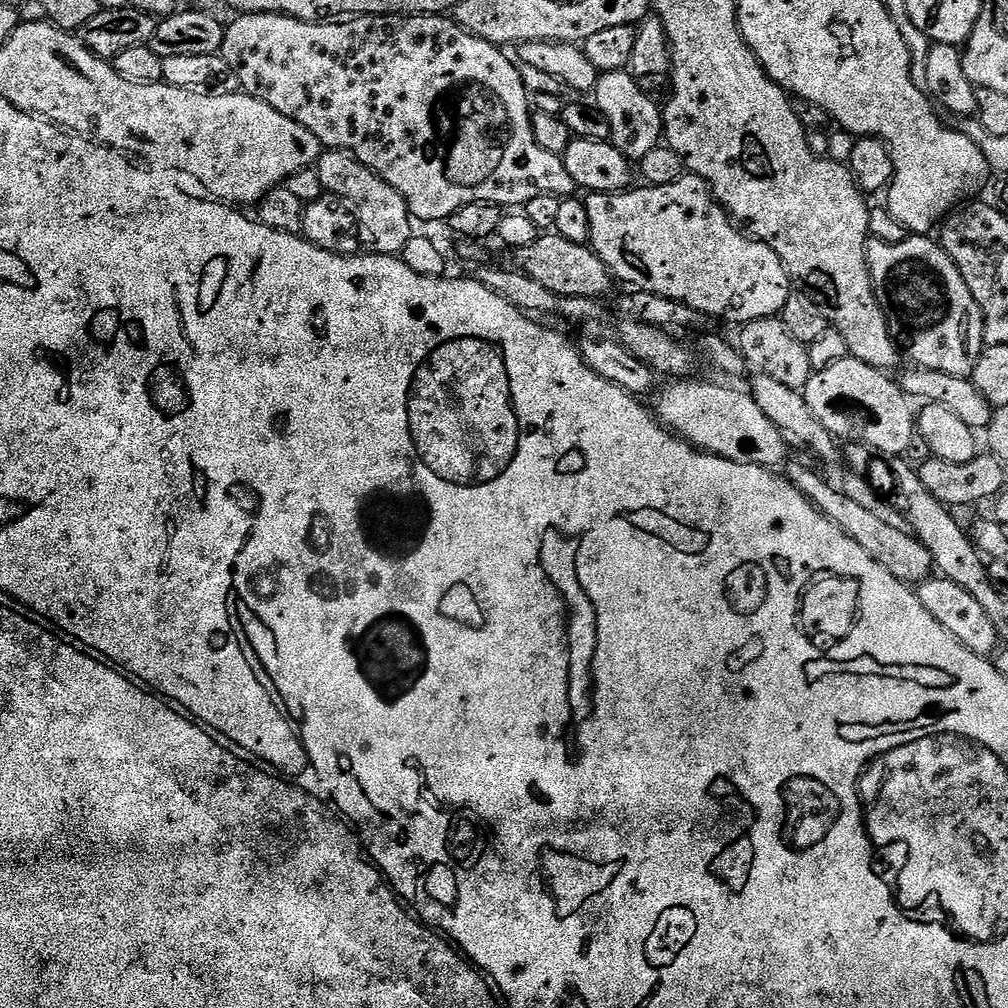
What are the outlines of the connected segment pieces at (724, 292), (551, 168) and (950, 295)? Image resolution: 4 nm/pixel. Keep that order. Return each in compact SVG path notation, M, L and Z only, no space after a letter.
M685 174L678 182L670 182L670 186L639 187L623 192L594 192L586 200L592 235L590 246L619 283L621 280L624 286L682 302L706 318L717 316L735 326L758 318L779 317L786 298L794 290L791 276L770 246L737 227L705 180Z
M246 12L235 17L236 21L230 23L224 30L224 41L220 47L219 55L224 57L225 62L231 70L235 83L247 95L258 98L262 102L266 102L266 106L274 106L274 110L278 110L278 114L286 114L286 118L290 118L294 122L298 122L302 126L306 126L306 130L310 130L310 134L314 134L314 138L318 138L318 142L325 149L343 148L345 152L354 154L354 158L358 158L358 162L362 162L362 166L370 166L374 171L382 177L386 182L390 182L390 186L394 186L394 190L398 190L398 194L402 194L402 198L406 198L406 206L410 210L413 221L420 220L440 220L447 221L448 217L454 215L462 206L470 206L471 204L494 204L497 206L505 206L504 204L512 204L508 206L524 206L529 200L538 198L541 193L555 194L560 198L571 197L576 191L577 186L570 174L567 173L563 157L556 156L549 151L544 151L542 146L539 146L537 139L534 138L531 108L530 93L525 88L523 80L515 64L507 56L503 47L486 42L482 38L478 38L474 34L467 32L465 28L460 27L455 19L449 18L444 14L393 14L390 16L354 16L351 18L341 19L339 22L313 22L310 20L299 20L293 16L283 16L277 12Z
M910 234L902 242L869 239L867 254L872 293L884 312L888 333L897 345L908 347L911 363L971 377L986 347L984 315L950 254L928 234Z

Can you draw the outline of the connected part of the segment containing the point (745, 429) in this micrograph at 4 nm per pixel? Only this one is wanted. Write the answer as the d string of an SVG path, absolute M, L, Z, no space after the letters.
M676 378L664 389L659 389L660 397L656 400L654 412L668 431L676 433L681 440L693 444L700 451L721 456L730 462L775 469L780 466L776 464L783 465L789 459L789 441L784 439L778 426L762 414L752 395L727 388L724 384L707 384L704 380L692 379Z

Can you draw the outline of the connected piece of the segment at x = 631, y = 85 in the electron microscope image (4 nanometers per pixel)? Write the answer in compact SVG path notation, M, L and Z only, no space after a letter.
M605 72L596 81L595 99L598 98L600 113L610 126L610 143L630 162L639 162L642 154L654 150L662 142L664 117L661 105L655 104L643 92L641 81L631 72Z

